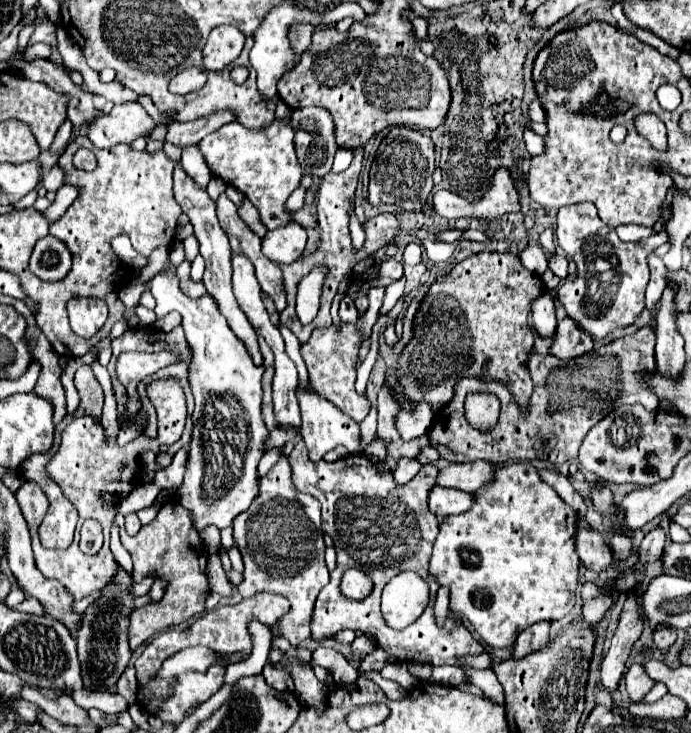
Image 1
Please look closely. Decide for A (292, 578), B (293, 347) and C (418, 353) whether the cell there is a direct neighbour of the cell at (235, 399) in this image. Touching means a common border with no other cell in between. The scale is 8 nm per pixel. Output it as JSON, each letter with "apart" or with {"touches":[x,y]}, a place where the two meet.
{"A":{"touches":[250,504]},"B":"apart","C":"apart"}

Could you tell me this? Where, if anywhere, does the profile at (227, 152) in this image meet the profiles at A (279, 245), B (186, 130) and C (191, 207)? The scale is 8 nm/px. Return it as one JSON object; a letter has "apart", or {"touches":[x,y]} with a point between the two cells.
{"A":{"touches":[280,227]},"B":{"touches":[216,130]},"C":"apart"}

